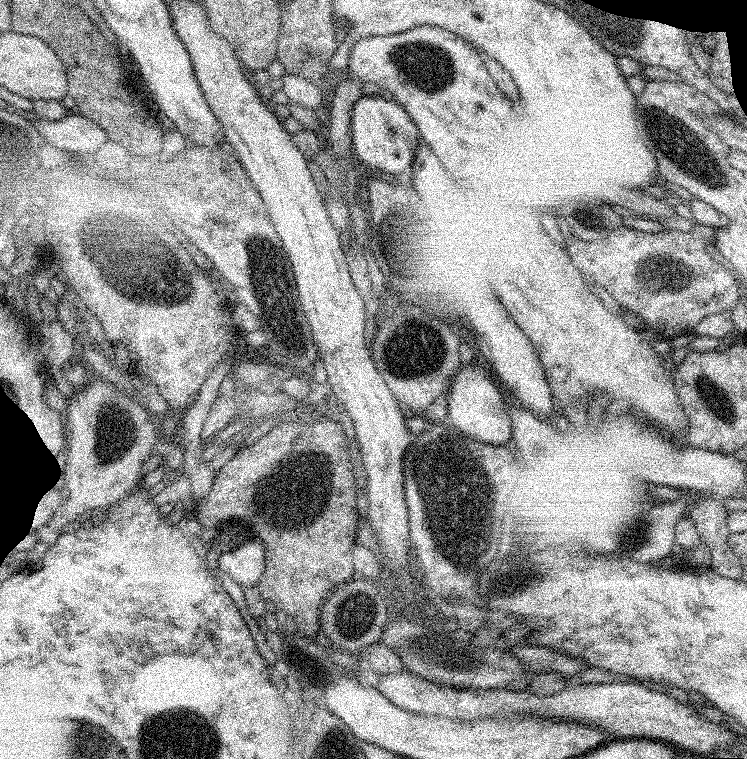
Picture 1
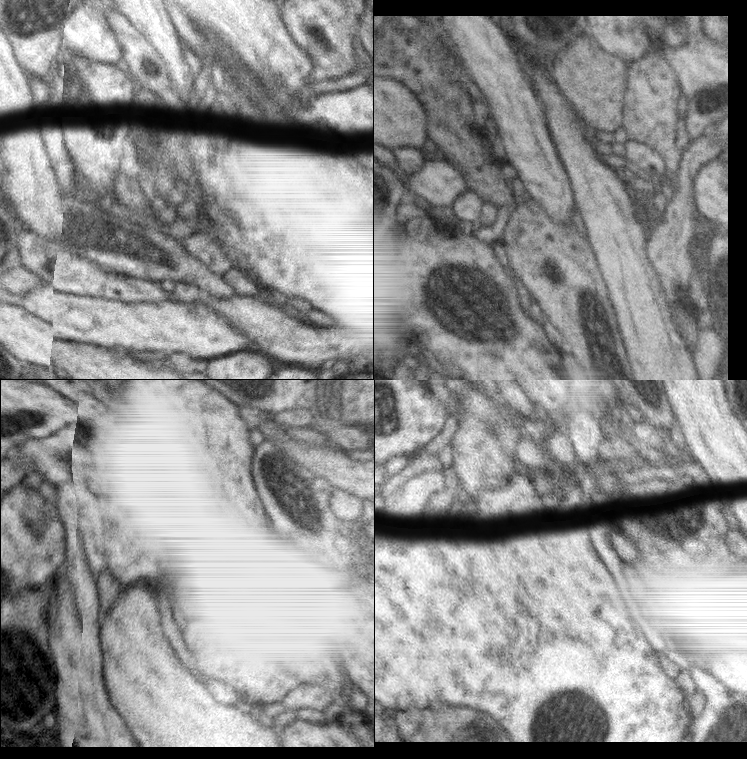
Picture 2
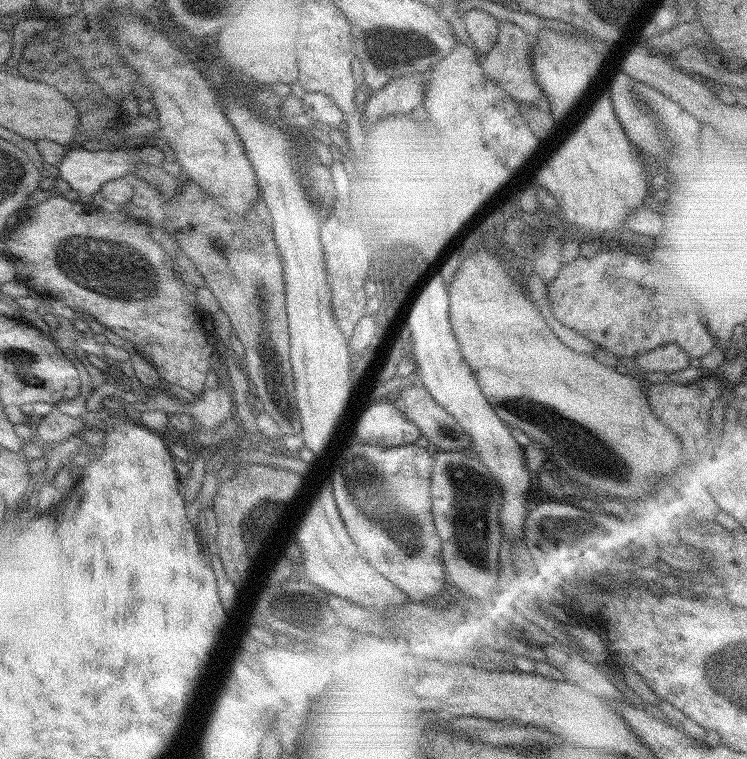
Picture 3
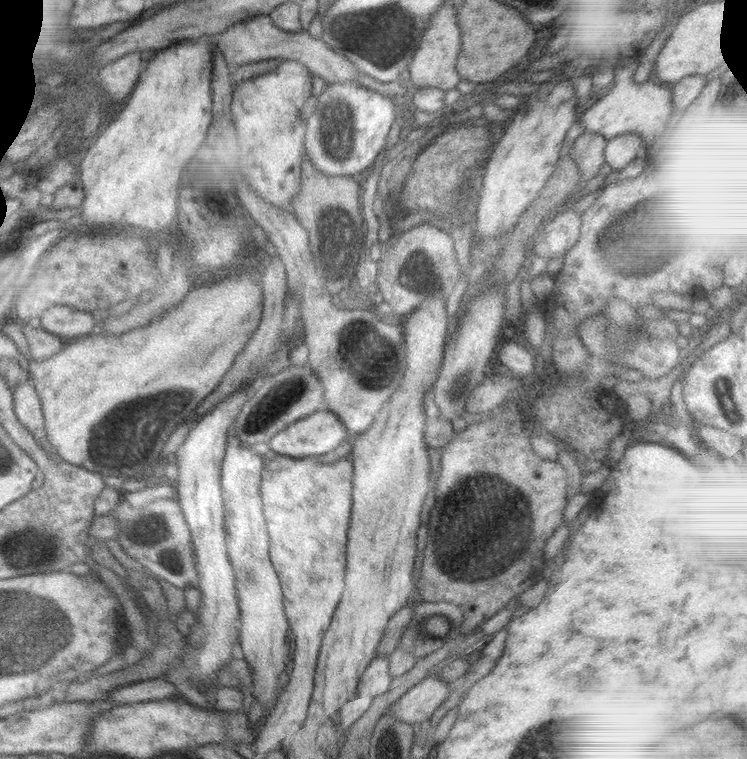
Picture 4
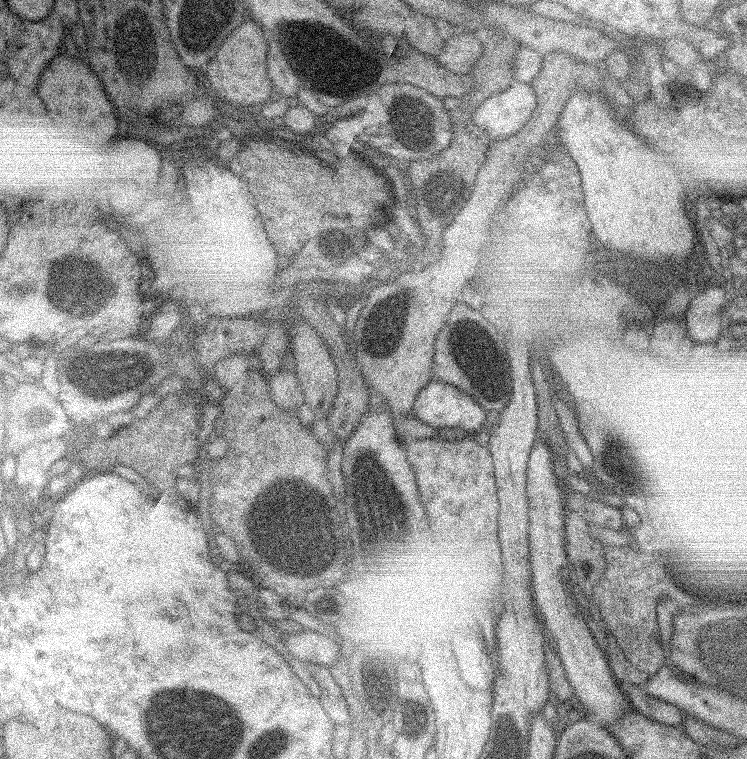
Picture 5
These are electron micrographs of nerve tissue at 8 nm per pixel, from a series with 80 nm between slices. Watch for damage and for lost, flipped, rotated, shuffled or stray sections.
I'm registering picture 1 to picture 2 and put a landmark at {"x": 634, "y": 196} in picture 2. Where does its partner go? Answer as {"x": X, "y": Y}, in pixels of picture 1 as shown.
{"x": 296, "y": 139}

